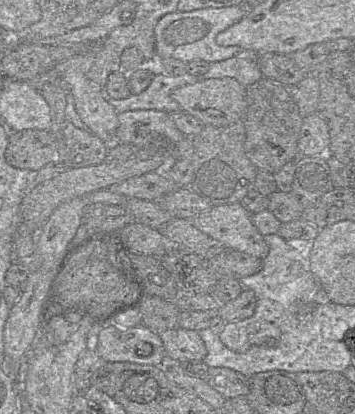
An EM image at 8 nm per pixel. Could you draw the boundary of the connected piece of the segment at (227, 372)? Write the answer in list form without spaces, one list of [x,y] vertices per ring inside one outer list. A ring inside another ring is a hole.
[[[209,367],[206,374],[208,384],[225,398],[247,396],[250,378],[227,367]]]

